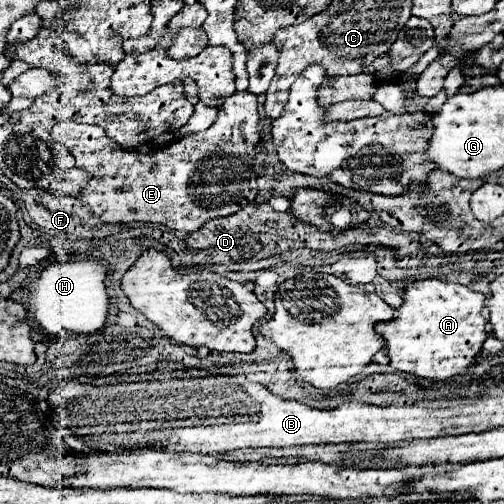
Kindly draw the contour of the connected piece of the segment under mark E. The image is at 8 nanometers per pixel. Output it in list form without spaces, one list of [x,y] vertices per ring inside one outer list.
[[[235,93],[225,99],[217,121],[193,135],[159,145],[151,153],[117,149],[101,127],[63,121],[57,125],[61,143],[73,153],[77,167],[91,175],[77,199],[103,223],[159,223],[169,229],[193,233],[207,221],[233,215],[257,195],[253,169],[259,143],[257,97]]]

